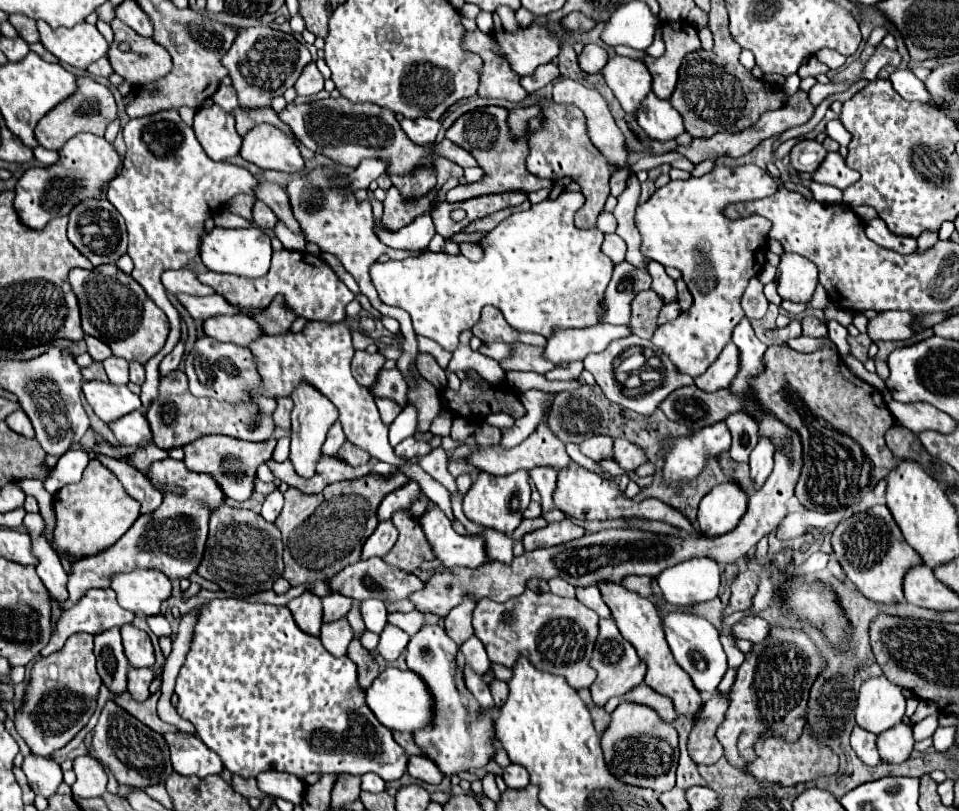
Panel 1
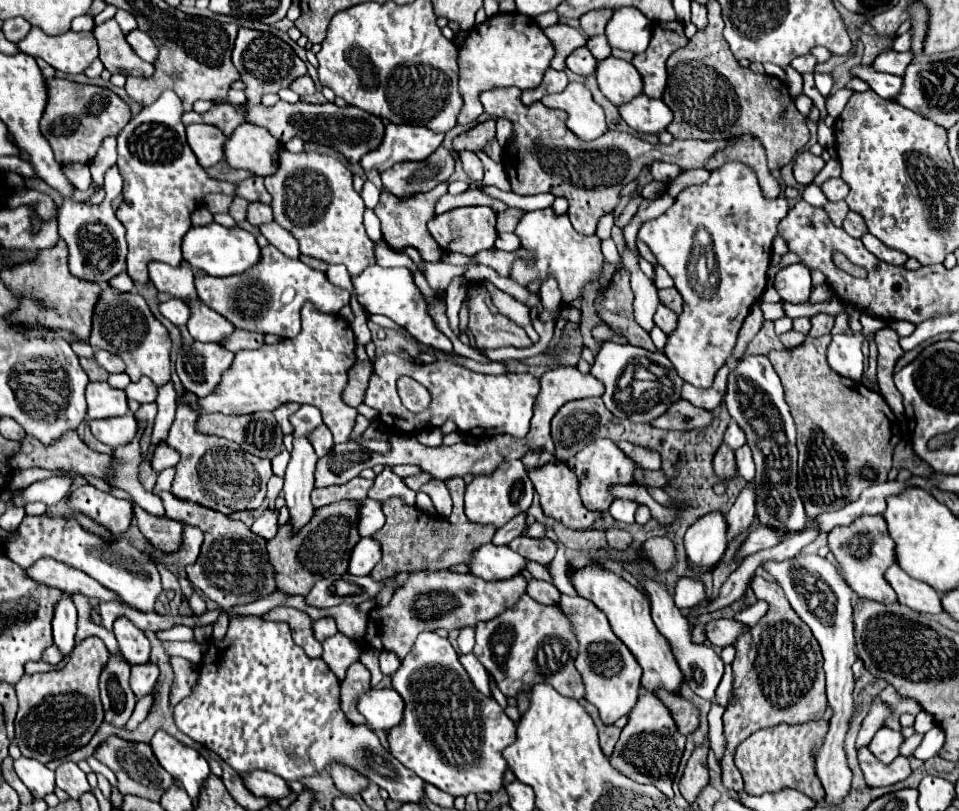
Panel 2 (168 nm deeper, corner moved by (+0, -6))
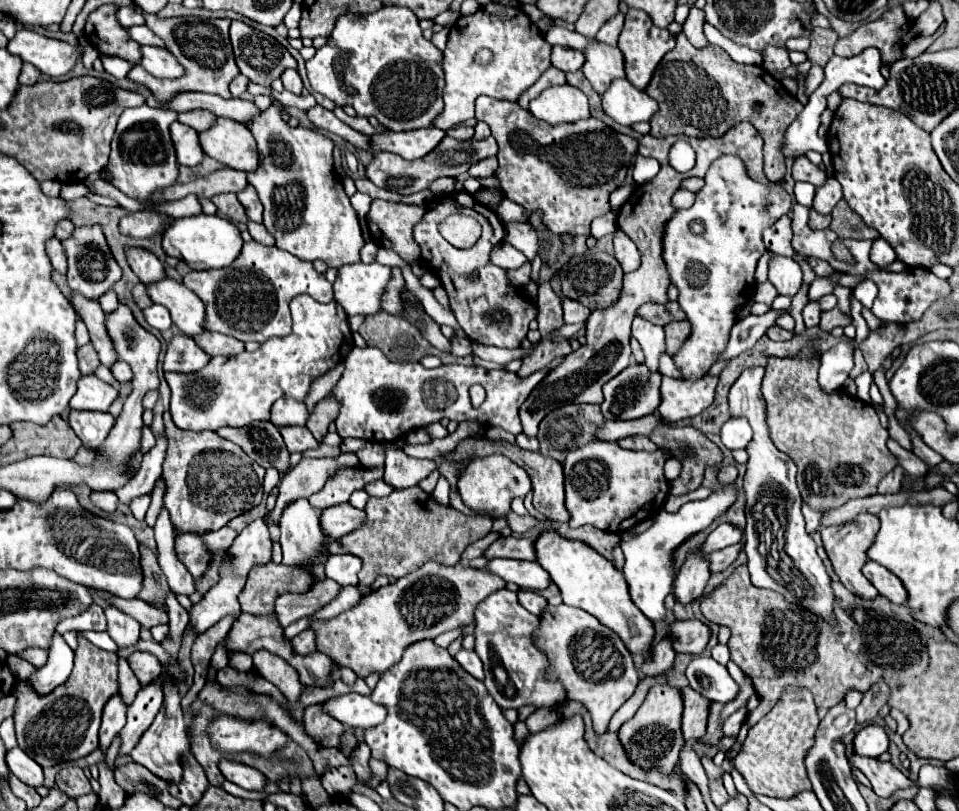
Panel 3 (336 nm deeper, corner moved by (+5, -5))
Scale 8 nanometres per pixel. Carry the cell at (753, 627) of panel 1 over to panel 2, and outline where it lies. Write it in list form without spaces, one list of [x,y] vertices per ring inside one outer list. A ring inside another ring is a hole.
[[[715,619],[707,623],[707,639],[713,645],[727,647],[727,645],[733,645],[743,633],[747,633],[747,629],[749,629],[747,625],[735,619]]]

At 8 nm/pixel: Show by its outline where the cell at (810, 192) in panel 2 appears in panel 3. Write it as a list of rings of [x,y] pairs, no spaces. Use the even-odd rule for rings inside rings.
[[[796,182],[796,186],[794,186],[796,202],[798,204],[804,204],[804,206],[812,206],[814,192],[816,192],[816,188],[812,184],[806,184],[806,182]]]

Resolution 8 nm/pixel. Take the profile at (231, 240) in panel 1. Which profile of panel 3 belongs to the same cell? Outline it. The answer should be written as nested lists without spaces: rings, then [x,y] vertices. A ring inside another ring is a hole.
[[[198,214],[198,216],[172,220],[172,224],[164,230],[162,248],[168,256],[184,260],[192,270],[210,270],[210,268],[228,266],[240,254],[242,238],[240,238],[240,230],[232,222],[220,216]]]

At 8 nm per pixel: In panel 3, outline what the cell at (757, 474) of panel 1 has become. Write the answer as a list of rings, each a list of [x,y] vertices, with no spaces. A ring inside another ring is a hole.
[[[722,524],[714,532],[710,532],[710,536],[706,538],[706,542],[702,544],[702,552],[710,554],[710,552],[716,552],[716,550],[728,548],[732,544],[738,544],[740,538],[742,538],[742,532],[736,526]]]

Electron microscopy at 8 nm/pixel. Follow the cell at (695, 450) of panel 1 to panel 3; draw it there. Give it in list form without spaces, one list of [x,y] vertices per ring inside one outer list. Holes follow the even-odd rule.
[[[730,418],[720,430],[720,438],[722,438],[722,444],[730,450],[746,448],[746,444],[752,440],[752,428],[748,420]]]

